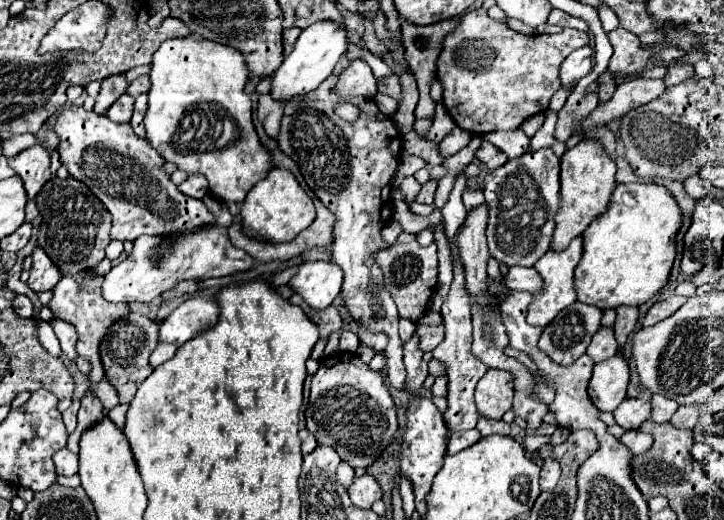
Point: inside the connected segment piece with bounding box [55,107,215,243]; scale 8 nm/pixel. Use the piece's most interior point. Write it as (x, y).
(125, 173)

